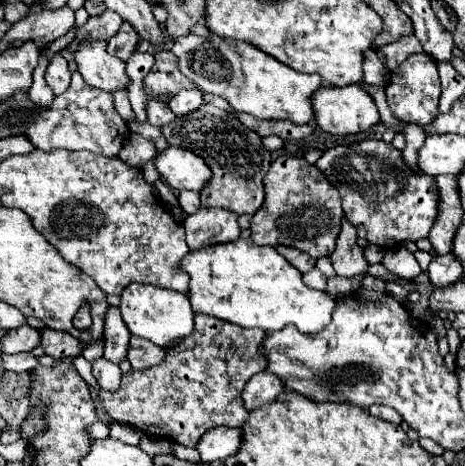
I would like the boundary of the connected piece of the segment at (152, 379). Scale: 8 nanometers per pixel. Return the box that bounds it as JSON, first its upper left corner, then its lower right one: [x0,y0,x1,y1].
[99,315,265,447]

